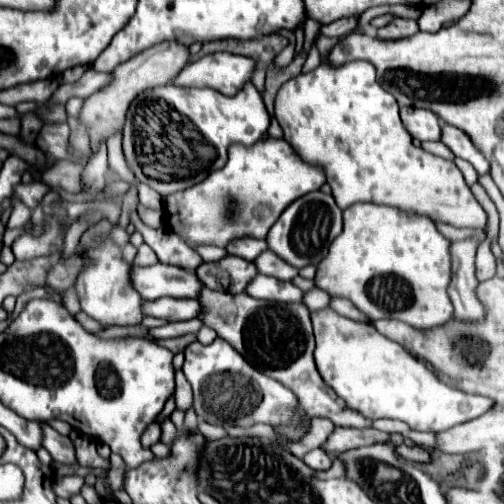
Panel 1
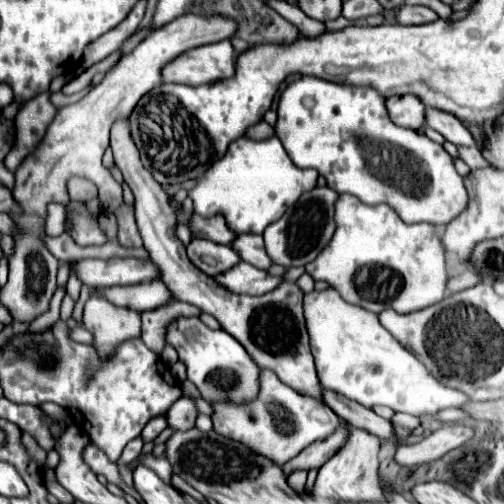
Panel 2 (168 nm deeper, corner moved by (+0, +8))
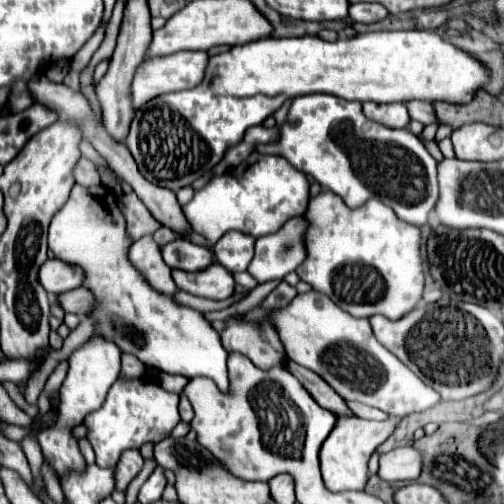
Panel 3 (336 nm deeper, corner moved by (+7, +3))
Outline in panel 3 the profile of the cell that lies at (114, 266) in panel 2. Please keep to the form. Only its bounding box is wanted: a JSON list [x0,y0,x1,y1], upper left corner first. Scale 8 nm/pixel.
[39,259,83,295]

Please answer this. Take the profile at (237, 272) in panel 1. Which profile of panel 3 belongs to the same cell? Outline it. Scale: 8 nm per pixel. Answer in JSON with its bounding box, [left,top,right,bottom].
[163,239,215,271]

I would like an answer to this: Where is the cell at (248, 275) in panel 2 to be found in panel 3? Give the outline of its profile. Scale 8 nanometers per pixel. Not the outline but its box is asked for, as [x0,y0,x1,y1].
[173,265,235,299]

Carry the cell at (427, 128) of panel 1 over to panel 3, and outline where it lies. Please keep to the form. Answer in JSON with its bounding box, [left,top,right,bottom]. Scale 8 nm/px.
[363,103,411,127]

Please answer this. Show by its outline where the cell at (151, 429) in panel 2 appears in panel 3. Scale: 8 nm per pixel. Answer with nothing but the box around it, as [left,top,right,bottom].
[115,449,143,491]

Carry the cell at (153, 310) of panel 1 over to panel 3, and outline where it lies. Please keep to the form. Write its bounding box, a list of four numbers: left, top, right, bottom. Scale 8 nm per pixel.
[59,289,95,315]

